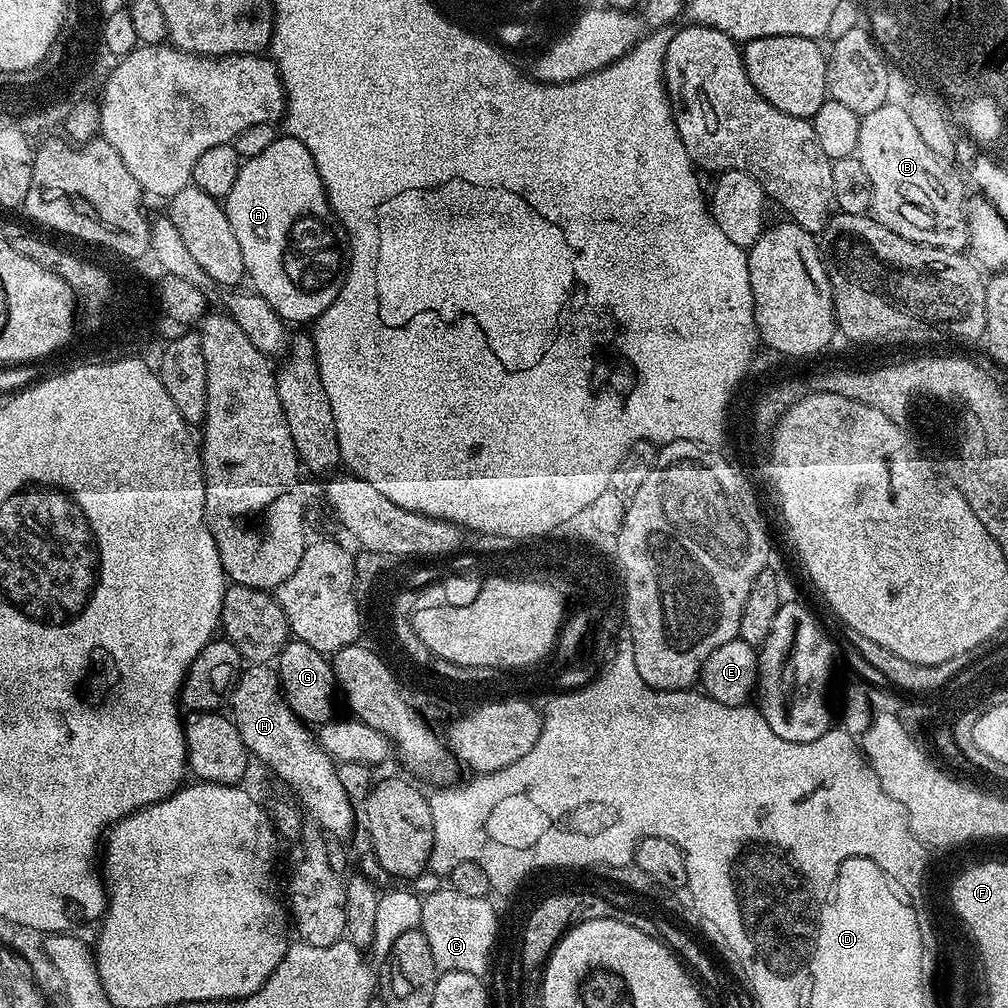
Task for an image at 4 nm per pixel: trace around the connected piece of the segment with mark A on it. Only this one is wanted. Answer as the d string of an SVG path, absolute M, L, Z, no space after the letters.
M287 134L277 135L276 140L270 142L270 146L266 146L266 150L262 150L262 154L254 154L254 158L243 161L238 170L238 178L234 181L230 194L224 197L222 203L226 218L230 222L230 230L234 230L234 238L237 240L239 248L242 249L244 271L247 279L249 281L252 279L253 285L251 284L251 287L257 296L266 298L266 302L270 302L270 306L274 306L277 314L289 325L304 324L307 320L308 323L314 322L340 297L340 292L344 288L344 276L348 273L348 265L350 263L348 236L340 224L340 219L332 212L332 207L326 194L326 186L322 182L322 174L318 174L318 166L314 166L314 158L311 156L310 150L306 150L306 146L302 146L302 142L298 142L298 138Z

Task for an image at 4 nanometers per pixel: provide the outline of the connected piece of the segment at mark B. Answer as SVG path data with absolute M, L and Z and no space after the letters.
M889 102L878 106L878 110L870 110L870 114L860 117L858 144L855 156L862 162L872 187L871 215L886 226L886 230L894 230L902 238L922 246L934 246L938 250L964 252L968 248L968 218L966 215L966 199L964 200L964 184L960 176L948 165L945 157L934 154L926 142L922 142L922 134L910 122L910 114L903 103Z

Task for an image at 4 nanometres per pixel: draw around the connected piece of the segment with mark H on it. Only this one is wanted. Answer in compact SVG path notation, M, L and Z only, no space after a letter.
M254 664L245 667L240 677L236 679L236 686L230 697L231 719L236 722L238 734L242 734L242 742L248 747L249 753L256 756L296 795L295 803L302 809L303 815L312 819L324 834L331 834L341 838L347 837L347 832L352 828L352 809L354 803L347 796L346 791L339 782L337 761L333 760L310 733L309 725L299 720L294 710L284 701L284 694L280 690L280 675L275 667L268 664Z

